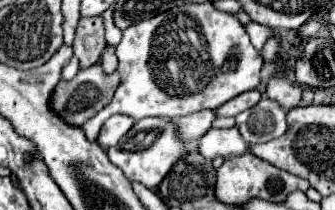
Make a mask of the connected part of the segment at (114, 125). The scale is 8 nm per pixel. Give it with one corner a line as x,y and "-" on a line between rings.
126,114
110,116
98,134
98,144
104,148
114,146
132,126
134,126
134,118
130,118

